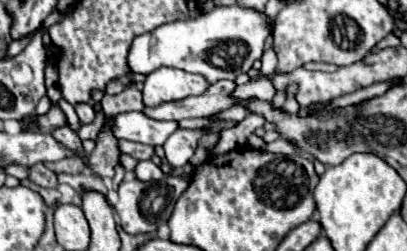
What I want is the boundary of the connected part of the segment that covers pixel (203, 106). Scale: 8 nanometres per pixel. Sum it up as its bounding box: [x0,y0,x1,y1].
[142,81,240,121]

